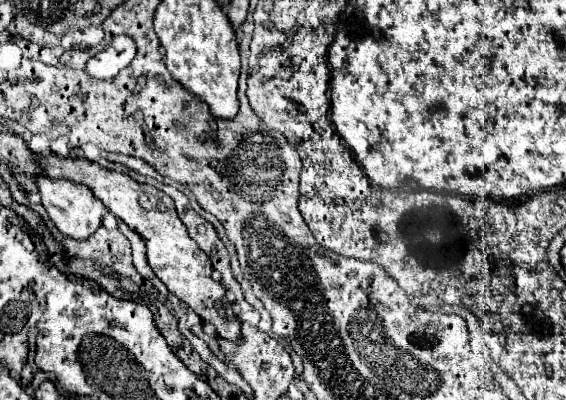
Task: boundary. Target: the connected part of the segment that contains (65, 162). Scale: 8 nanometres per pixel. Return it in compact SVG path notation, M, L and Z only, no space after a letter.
M38 156L38 162L46 176L66 178L74 184L84 184L92 194L122 222L126 222L134 232L138 232L146 244L146 258L154 274L166 284L166 288L186 302L204 322L216 328L220 338L240 342L240 320L226 298L226 286L212 280L210 258L198 248L198 244L188 236L184 224L178 220L174 202L170 196L154 186L140 184L126 174L104 170L86 158L62 158L62 156Z

